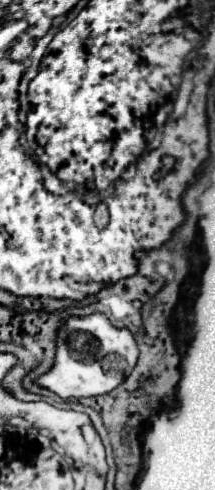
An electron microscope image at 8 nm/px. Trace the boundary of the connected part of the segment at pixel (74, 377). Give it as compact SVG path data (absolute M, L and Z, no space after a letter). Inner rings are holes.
M91 314L83 318L69 318L61 330L57 332L57 356L55 366L43 374L37 384L49 388L61 398L83 398L83 396L99 396L115 390L127 374L135 368L139 358L137 342L127 328L115 328L103 314ZM109 354L119 354L125 358L125 374L105 374L103 372L103 358Z

